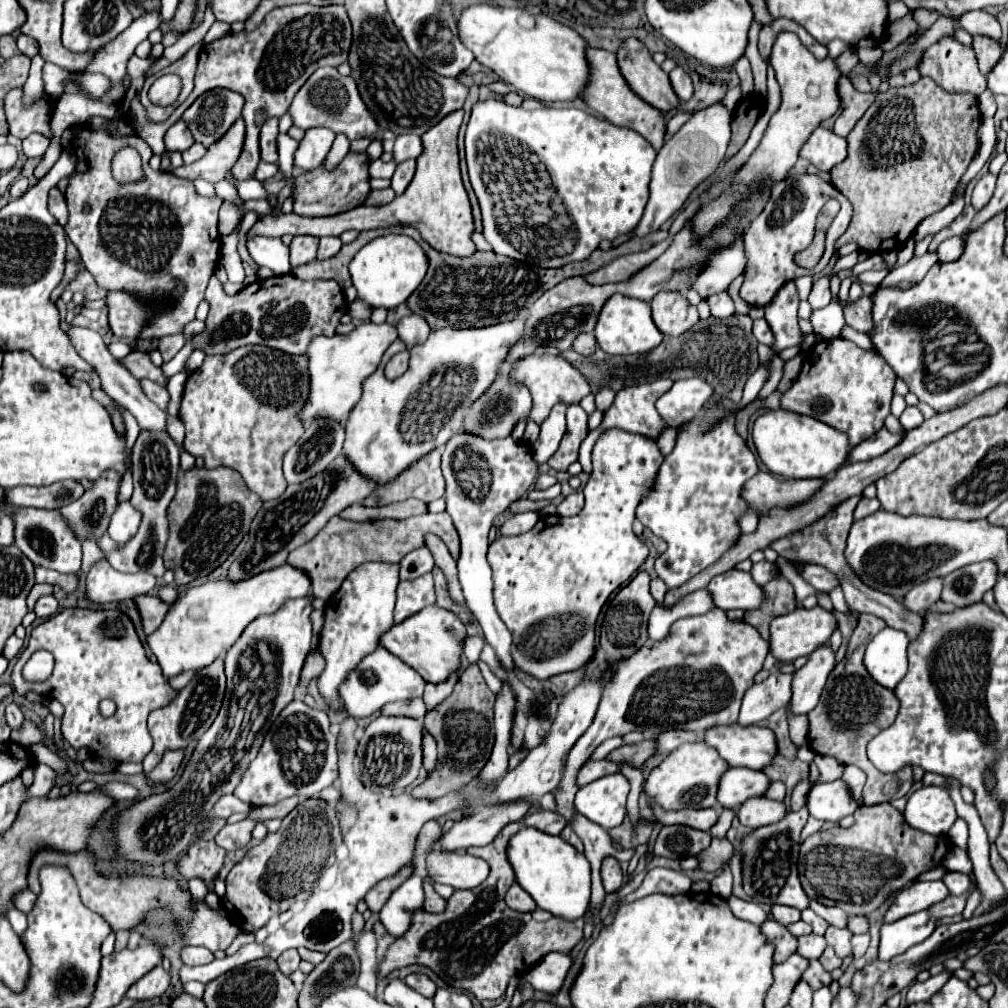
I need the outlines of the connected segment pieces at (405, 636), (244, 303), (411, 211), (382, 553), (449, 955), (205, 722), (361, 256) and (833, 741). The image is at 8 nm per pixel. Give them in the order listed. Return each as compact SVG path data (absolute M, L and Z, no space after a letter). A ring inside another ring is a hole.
M431 605L421 609L421 613L407 617L407 621L395 623L391 629L387 629L381 635L379 645L397 655L411 669L415 669L425 681L441 683L459 669L465 637L467 637L465 625L451 611Z
M213 275L205 301L209 303L205 331L193 337L193 347L205 355L223 355L243 345L265 345L291 355L303 355L315 335L335 335L341 315L347 313L347 301L337 281L301 281L295 275L255 281L233 297L223 293L221 283Z
M455 111L447 115L443 121L439 121L435 127L431 127L421 139L423 139L423 153L417 157L417 171L407 187L407 191L399 197L395 197L389 205L383 207L371 207L371 205L361 205L351 211L333 215L333 217L301 217L297 213L289 215L269 215L253 225L249 231L251 235L267 235L267 237L283 237L285 233L291 235L313 235L313 237L323 237L323 235L341 235L343 231L355 229L355 231L367 231L367 229L377 229L377 227L391 227L391 225L413 225L421 233L423 241L427 241L433 249L447 253L447 255L457 255L457 257L471 257L477 249L475 243L471 241L471 235L475 231L473 225L473 213L471 213L471 203L467 197L467 191L461 181L461 171L459 171L459 155L457 155L457 131L461 127L463 111Z
M425 513L417 517L409 517L405 521L397 519L379 519L379 521L365 521L353 523L341 517L333 517L311 541L289 553L289 565L305 569L311 579L311 589L319 599L329 599L343 583L343 579L367 561L385 561L385 563L399 563L409 551L423 545L423 535L435 533L439 535L447 549L451 551L453 559L459 557L459 535L451 521L451 517L443 513Z
M509 823L491 845L467 849L469 855L477 855L491 865L489 877L477 889L455 891L447 899L443 913L417 909L409 929L389 945L387 955L379 961L379 979L385 979L395 969L419 963L437 973L449 987L471 991L477 1001L499 999L505 995L509 979L523 975L537 959L553 951L565 955L573 951L583 939L583 919L561 923L553 917L549 921L535 921L531 913L519 913L505 903L505 893L515 881L513 867L505 857L505 847L509 845L509 837L519 829L521 823Z
M219 657L209 667L197 671L195 677L177 693L177 697L169 705L151 711L149 733L153 737L153 749L149 751L149 755L145 755L143 771L149 773L161 761L167 749L185 749L189 741L199 739L215 721L223 695L225 695L225 673L223 673L223 657Z
M385 235L369 241L349 263L353 287L361 301L371 307L393 309L407 301L427 273L427 257L423 249L407 235Z
M863 613L859 617L859 623L851 635L847 655L841 663L835 665L835 669L829 673L825 689L821 693L819 705L809 713L809 745L815 753L819 755L829 755L841 761L841 765L857 765L859 769L865 771L867 783L863 789L865 805L877 805L885 801L893 801L899 797L905 797L911 789L913 783L913 773L911 767L901 769L899 773L881 773L873 767L873 763L867 759L865 745L873 739L873 735L881 733L885 727L893 723L897 717L897 697L893 691L877 685L865 671L863 667L863 653L869 645L869 641L885 629L887 623L881 621L879 617L873 617L869 613ZM893 785L893 787L889 787Z

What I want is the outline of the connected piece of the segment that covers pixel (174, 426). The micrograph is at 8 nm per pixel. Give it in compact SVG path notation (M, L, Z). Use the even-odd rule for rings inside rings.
M167 417L167 433L173 437L173 441L177 441L177 437L183 437L185 429L179 417Z

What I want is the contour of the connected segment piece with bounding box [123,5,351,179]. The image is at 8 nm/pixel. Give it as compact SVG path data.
M287 5L277 7L265 15L259 27L253 31L239 31L229 33L213 43L203 45L199 53L199 65L195 75L195 89L187 97L187 100L171 113L169 119L161 123L149 121L145 109L139 103L139 89L142 89L146 77L145 69L155 63L155 59L139 59L133 55L127 65L127 75L133 79L131 89L127 91L123 105L129 113L129 119L135 125L135 131L141 139L149 143L155 155L163 155L163 135L173 125L201 93L209 89L231 89L245 97L243 105L243 121L245 121L245 143L241 157L233 165L235 179L251 179L253 171L259 163L259 131L263 123L269 117L283 115L299 87L311 77L311 73L323 65L337 67L347 61L347 53L351 47L351 23L347 17L347 11L343 5L327 5L327 7L315 7L315 5Z

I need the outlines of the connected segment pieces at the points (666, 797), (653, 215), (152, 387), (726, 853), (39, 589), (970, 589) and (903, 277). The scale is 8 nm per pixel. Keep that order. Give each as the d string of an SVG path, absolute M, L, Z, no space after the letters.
M705 741L693 745L681 745L677 751L669 753L647 777L643 793L649 803L657 803L661 809L679 811L679 809L707 809L717 807L717 785L721 775L727 771L727 763L719 753L709 747Z
M713 103L701 111L695 111L691 119L671 139L665 141L653 165L651 197L645 207L643 219L635 229L635 235L641 237L651 231L657 231L669 217L673 217L673 213L681 209L689 193L717 171L719 163L725 157L729 139L731 139L731 111L723 103Z
M143 379L141 381L141 387L143 387L143 393L163 411L167 411L167 405L169 405L169 391L163 387L163 385L157 385L149 379Z
M713 837L709 849L705 849L701 853L701 865L699 865L699 869L717 871L725 863L729 863L733 855L735 855L735 847L727 841L727 837Z
M35 585L35 587L31 589L31 593L29 593L29 597L27 597L27 607L29 607L29 611L33 611L37 599L43 597L43 595L53 595L53 587L51 587L51 585Z
M979 561L961 567L943 577L943 601L955 607L973 605L983 599L985 591L993 589L997 583L997 565L993 561Z
M927 251L925 255L921 257L913 257L909 263L901 265L901 267L895 267L893 271L889 271L889 275L883 279L881 285L897 285L897 287L911 287L915 283L919 283L925 273L937 263L937 251Z

